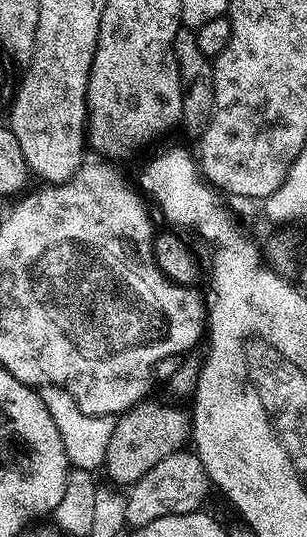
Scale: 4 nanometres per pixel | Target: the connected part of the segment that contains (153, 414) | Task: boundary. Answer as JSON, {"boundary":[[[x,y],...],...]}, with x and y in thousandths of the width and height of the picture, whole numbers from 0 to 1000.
{"boundary":[[[469,747],[440,758],[423,758],[404,765],[397,773],[375,782],[375,797],[368,810],[355,819],[352,840],[342,844],[332,862],[332,875],[349,875],[349,885],[391,909],[423,909],[430,899],[443,899],[459,888],[472,888],[472,881],[485,881],[485,873],[498,873],[498,866],[511,866],[511,858],[537,858],[537,851],[550,851],[564,842],[586,838],[612,823],[622,806],[622,782],[606,764],[593,765],[593,756],[557,754],[570,758],[524,758],[495,747]]]}

